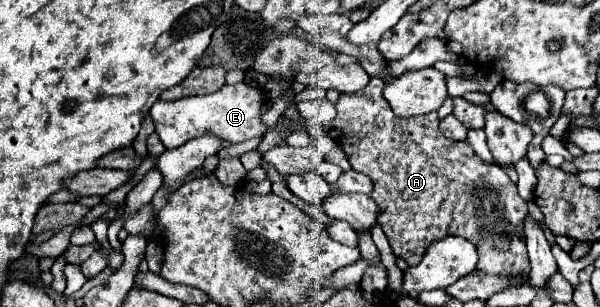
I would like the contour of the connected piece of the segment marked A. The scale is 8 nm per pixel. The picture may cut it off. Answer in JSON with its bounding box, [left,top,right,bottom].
[283,77,529,283]

